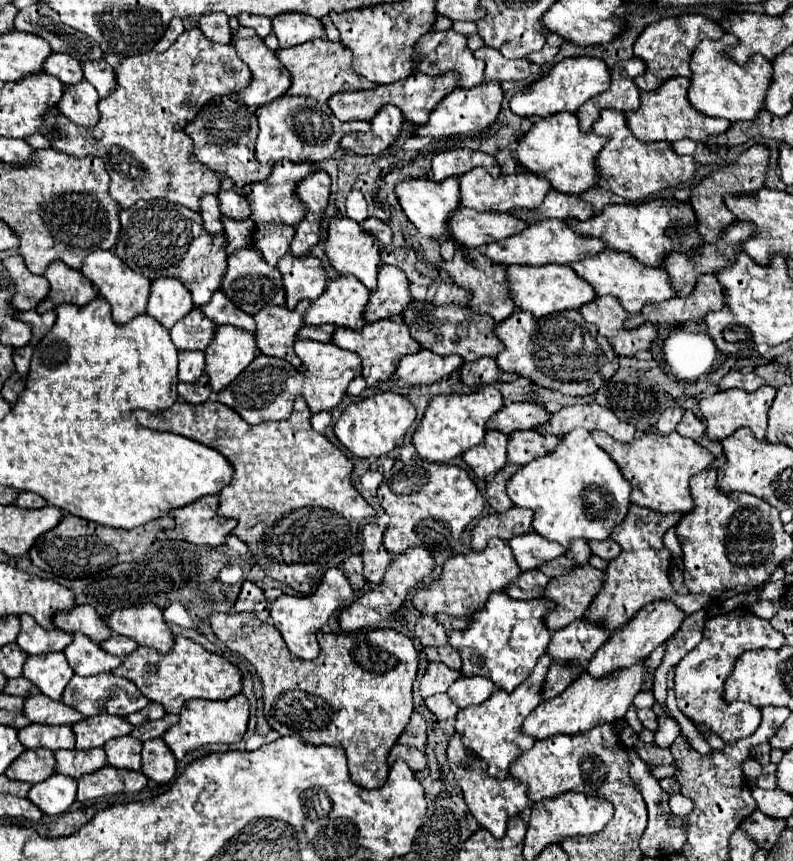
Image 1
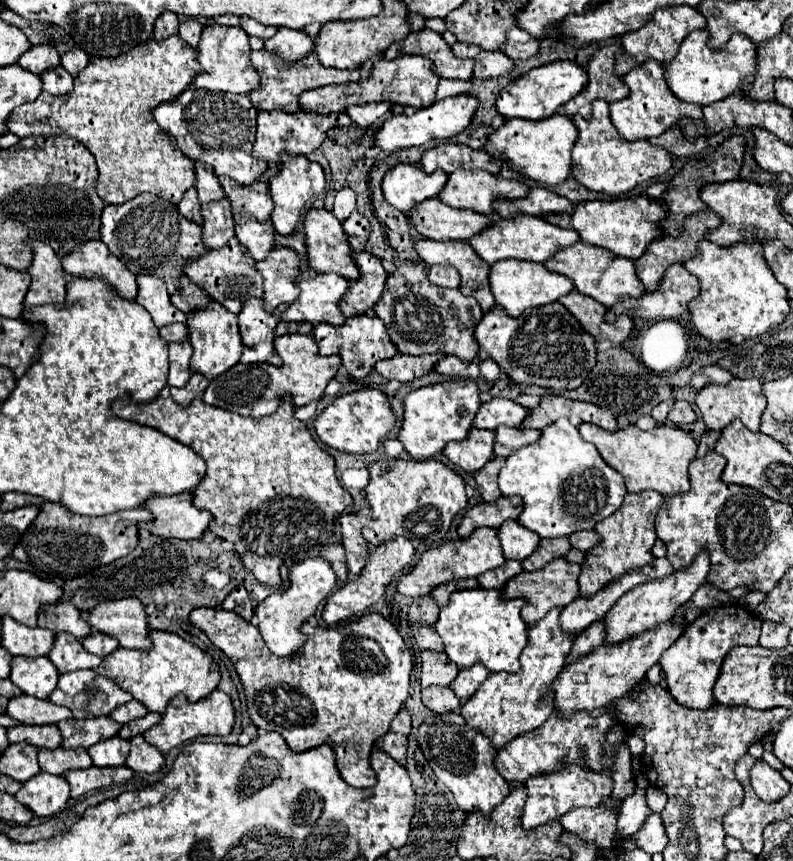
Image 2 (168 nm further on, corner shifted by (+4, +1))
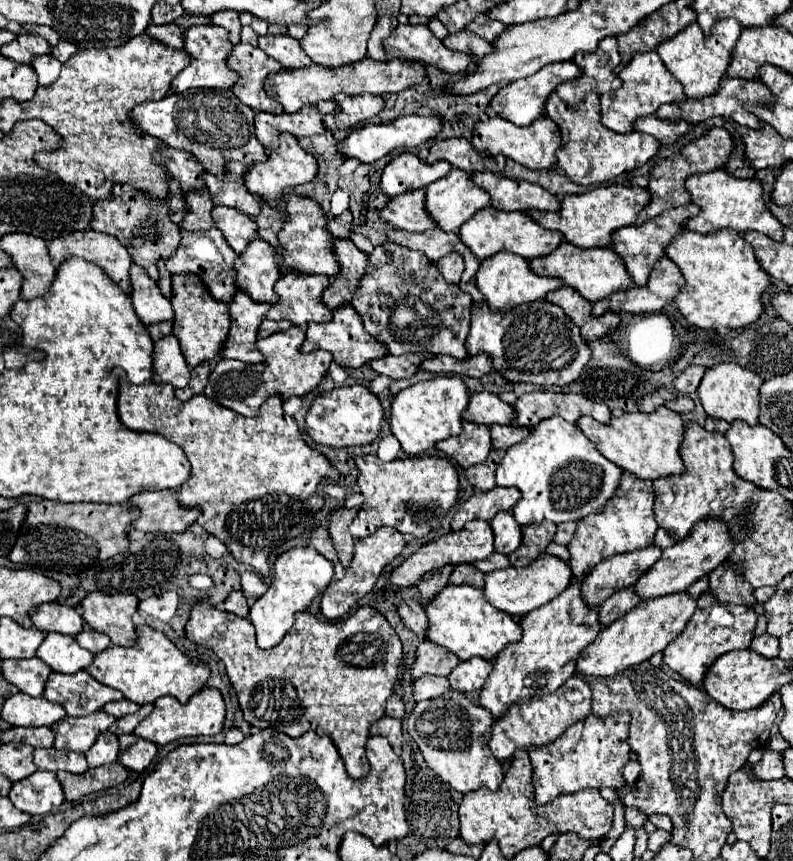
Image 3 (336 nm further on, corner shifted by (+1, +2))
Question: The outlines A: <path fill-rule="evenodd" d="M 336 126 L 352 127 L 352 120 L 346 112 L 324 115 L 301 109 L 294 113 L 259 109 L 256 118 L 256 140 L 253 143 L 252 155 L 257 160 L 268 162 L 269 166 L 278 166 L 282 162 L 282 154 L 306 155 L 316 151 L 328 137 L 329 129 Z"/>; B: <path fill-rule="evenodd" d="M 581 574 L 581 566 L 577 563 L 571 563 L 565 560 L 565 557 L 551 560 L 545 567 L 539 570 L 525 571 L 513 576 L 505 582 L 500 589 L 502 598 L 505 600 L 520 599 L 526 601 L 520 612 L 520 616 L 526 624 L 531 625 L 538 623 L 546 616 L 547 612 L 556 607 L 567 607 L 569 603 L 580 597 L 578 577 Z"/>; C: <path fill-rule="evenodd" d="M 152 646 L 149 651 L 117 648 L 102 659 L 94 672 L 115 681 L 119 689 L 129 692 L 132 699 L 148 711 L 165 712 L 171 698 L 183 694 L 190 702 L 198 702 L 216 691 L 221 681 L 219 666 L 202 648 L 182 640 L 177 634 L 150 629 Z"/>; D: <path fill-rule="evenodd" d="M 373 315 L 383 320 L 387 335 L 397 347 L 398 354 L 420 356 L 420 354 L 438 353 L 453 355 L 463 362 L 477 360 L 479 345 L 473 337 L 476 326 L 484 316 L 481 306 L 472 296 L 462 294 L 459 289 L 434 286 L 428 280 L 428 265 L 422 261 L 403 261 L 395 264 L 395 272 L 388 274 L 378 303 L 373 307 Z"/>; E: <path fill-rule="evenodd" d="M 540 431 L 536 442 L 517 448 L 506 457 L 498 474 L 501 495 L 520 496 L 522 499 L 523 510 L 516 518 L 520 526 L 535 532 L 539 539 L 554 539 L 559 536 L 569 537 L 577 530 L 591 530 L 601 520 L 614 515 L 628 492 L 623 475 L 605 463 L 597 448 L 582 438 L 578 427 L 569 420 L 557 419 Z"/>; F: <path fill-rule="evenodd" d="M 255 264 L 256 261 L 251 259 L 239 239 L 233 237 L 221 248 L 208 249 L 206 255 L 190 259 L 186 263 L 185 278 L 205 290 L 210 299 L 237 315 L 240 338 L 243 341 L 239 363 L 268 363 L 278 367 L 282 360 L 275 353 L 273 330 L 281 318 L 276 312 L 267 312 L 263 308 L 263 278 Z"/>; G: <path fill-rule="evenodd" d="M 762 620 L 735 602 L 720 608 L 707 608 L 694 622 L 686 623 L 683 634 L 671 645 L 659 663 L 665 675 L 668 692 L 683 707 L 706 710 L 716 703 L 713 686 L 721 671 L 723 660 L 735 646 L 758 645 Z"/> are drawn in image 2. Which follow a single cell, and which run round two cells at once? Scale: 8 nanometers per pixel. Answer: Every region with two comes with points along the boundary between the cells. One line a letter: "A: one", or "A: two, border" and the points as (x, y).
A: one
B: one
C: one
D: one
E: one
F: two, border (261, 298), (250, 298), (240, 308), (237, 315)
G: one

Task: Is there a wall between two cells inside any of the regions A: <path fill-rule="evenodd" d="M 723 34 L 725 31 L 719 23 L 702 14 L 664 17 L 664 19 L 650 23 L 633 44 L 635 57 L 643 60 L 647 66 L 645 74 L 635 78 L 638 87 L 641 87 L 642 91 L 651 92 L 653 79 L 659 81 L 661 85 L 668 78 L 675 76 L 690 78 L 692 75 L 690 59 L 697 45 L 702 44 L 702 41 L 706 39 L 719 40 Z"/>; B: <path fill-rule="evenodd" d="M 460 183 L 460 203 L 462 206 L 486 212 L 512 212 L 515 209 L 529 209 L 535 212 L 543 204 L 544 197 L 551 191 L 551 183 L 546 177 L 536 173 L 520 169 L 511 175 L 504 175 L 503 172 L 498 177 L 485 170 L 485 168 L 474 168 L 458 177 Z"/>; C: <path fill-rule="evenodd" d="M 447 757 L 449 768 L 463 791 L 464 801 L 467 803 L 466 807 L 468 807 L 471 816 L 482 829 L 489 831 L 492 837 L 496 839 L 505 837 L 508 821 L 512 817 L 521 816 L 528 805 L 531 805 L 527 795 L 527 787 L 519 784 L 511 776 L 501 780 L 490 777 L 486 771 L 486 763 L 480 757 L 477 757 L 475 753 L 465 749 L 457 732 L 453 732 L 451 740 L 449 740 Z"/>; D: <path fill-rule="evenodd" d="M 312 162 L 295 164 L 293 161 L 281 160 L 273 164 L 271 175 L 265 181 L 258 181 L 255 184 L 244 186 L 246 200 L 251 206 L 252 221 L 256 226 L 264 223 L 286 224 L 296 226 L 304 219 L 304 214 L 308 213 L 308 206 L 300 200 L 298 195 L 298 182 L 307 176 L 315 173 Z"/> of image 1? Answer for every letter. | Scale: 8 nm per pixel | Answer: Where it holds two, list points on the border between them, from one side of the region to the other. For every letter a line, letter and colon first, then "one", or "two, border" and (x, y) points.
A: one
B: one
C: one
D: one

